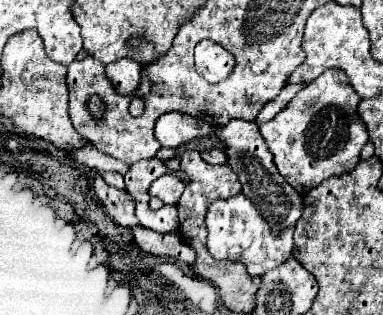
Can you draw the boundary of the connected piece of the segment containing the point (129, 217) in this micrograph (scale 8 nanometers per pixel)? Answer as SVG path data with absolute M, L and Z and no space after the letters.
M96 175L96 179L94 179L94 191L96 191L98 199L102 201L102 205L106 207L108 215L118 225L128 227L128 229L140 227L140 223L138 223L138 219L134 215L134 197L130 193L118 191L116 187L106 185L100 175Z

